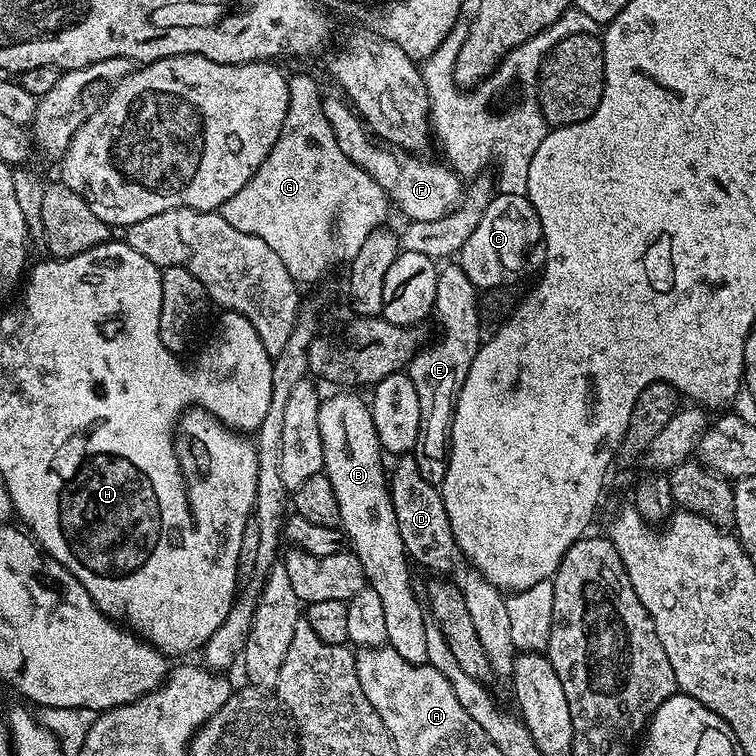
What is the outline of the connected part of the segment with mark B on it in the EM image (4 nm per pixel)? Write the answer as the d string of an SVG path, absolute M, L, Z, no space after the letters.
M336 390L333 396L325 395L320 401L318 430L322 434L323 475L330 478L330 484L334 486L334 496L338 498L341 531L344 532L352 551L362 562L367 585L382 601L388 635L386 644L398 650L398 654L402 654L402 658L406 658L411 664L427 664L426 626L429 621L426 619L426 608L421 597L419 600L412 589L412 572L408 569L410 557L404 550L402 534L398 534L398 518L394 518L394 502L386 483L386 464L384 468L383 460L385 457L382 455L378 430L374 430L372 410L365 397L363 400L355 394L357 393L352 390Z

